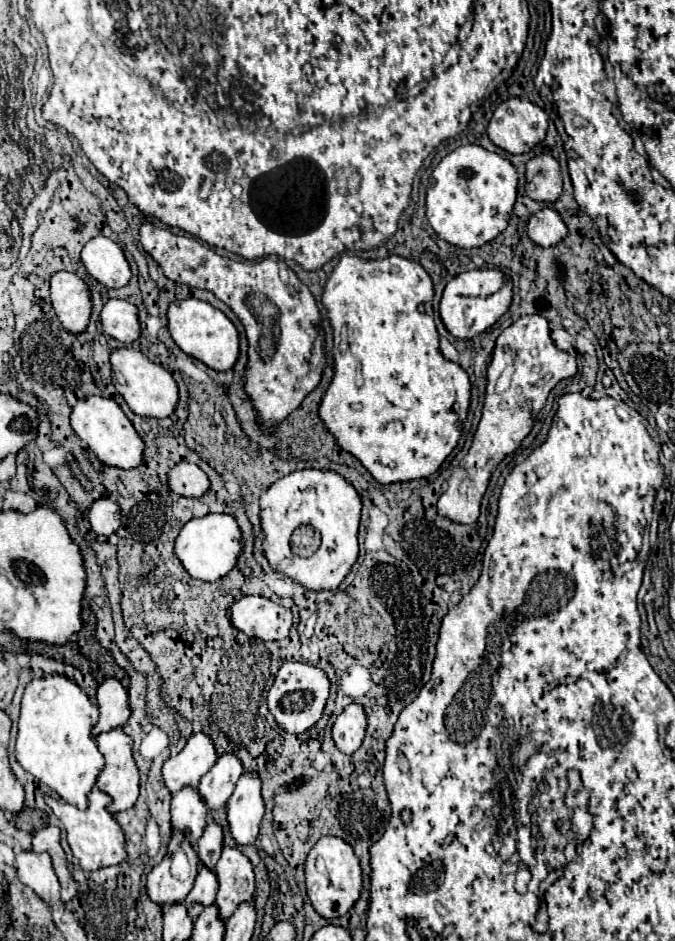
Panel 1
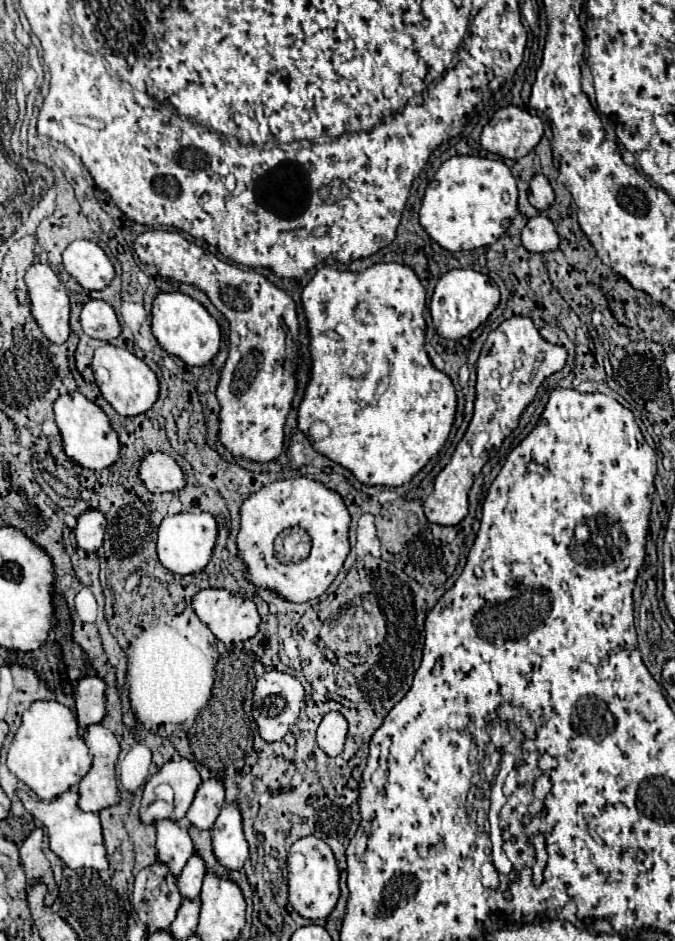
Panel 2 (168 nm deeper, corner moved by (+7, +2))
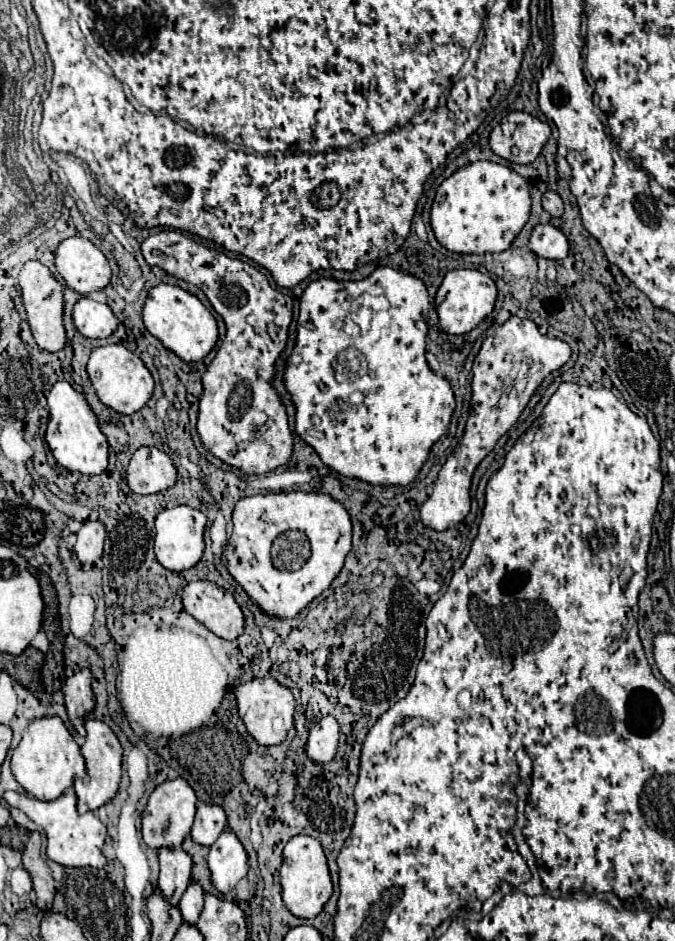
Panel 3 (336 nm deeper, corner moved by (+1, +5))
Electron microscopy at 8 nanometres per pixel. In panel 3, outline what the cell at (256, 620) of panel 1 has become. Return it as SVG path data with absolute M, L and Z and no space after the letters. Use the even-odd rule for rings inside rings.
M189 582L183 588L183 608L205 628L225 640L243 634L243 612L235 598L213 582Z

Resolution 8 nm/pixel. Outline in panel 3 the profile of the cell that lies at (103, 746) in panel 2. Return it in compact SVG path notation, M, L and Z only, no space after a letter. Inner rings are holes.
M87 718L85 720L85 742L81 746L81 756L85 758L85 766L87 766L87 778L79 778L75 780L75 794L77 794L77 812L83 814L87 810L97 810L99 806L103 806L105 802L109 802L119 788L121 782L121 746L117 736L111 732L111 728L103 722L99 722L97 718Z

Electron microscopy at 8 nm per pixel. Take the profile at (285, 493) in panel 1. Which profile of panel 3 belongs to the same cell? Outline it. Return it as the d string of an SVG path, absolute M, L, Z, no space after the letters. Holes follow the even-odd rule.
M269 492L247 496L235 504L233 534L223 550L223 560L229 574L263 614L271 618L295 618L331 586L349 550L351 518L331 496L321 492Z

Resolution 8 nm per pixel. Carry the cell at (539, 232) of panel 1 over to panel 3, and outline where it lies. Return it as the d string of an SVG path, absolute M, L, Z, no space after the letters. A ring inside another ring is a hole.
M539 224L535 226L531 240L529 240L529 250L535 252L539 258L547 260L563 260L567 258L569 246L567 238L563 232L551 224Z

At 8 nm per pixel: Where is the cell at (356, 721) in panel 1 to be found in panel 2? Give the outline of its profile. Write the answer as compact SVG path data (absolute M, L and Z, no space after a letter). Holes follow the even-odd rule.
M331 711L323 717L319 729L317 729L317 743L319 747L329 755L337 757L343 753L343 745L347 739L349 723L339 711Z

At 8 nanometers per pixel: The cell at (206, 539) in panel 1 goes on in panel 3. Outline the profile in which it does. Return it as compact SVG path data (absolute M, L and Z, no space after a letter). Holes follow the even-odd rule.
M173 506L165 508L155 518L155 542L153 550L159 560L159 564L171 572L183 572L195 566L203 556L203 530L207 524L207 516L195 508L189 506Z

